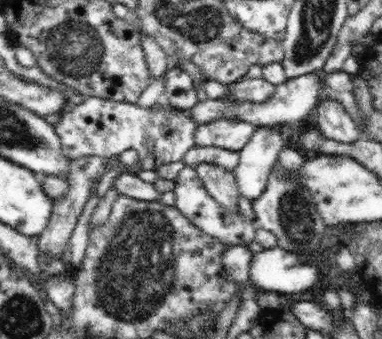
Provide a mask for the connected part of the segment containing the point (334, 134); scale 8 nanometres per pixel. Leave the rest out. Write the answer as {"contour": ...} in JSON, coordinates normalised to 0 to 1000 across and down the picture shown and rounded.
{"contour":[[[832,295],[827,310],[830,378],[856,407],[887,419],[927,419],[945,404],[937,369],[882,295]]]}

